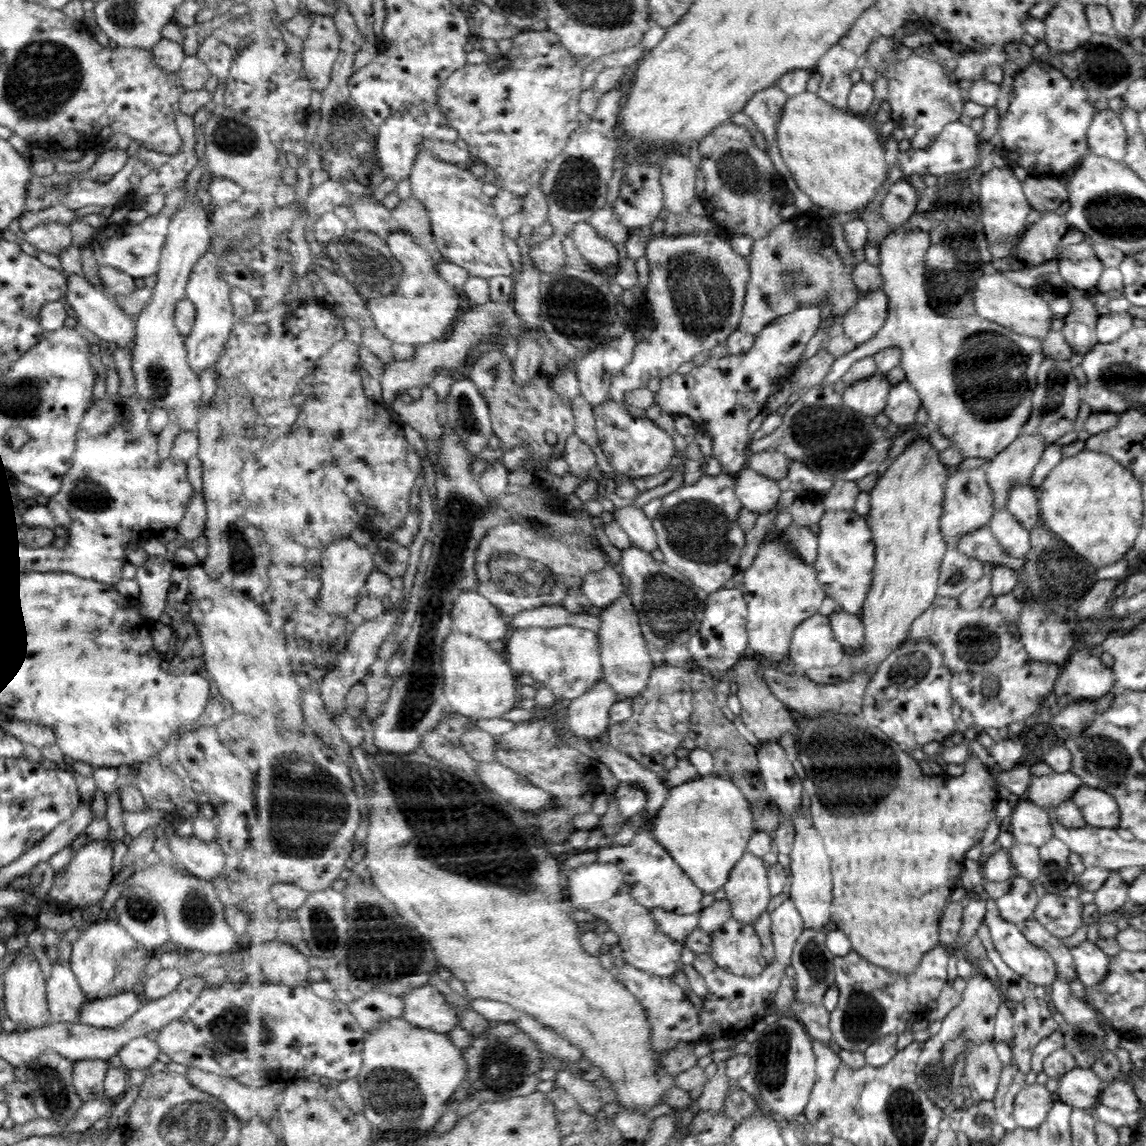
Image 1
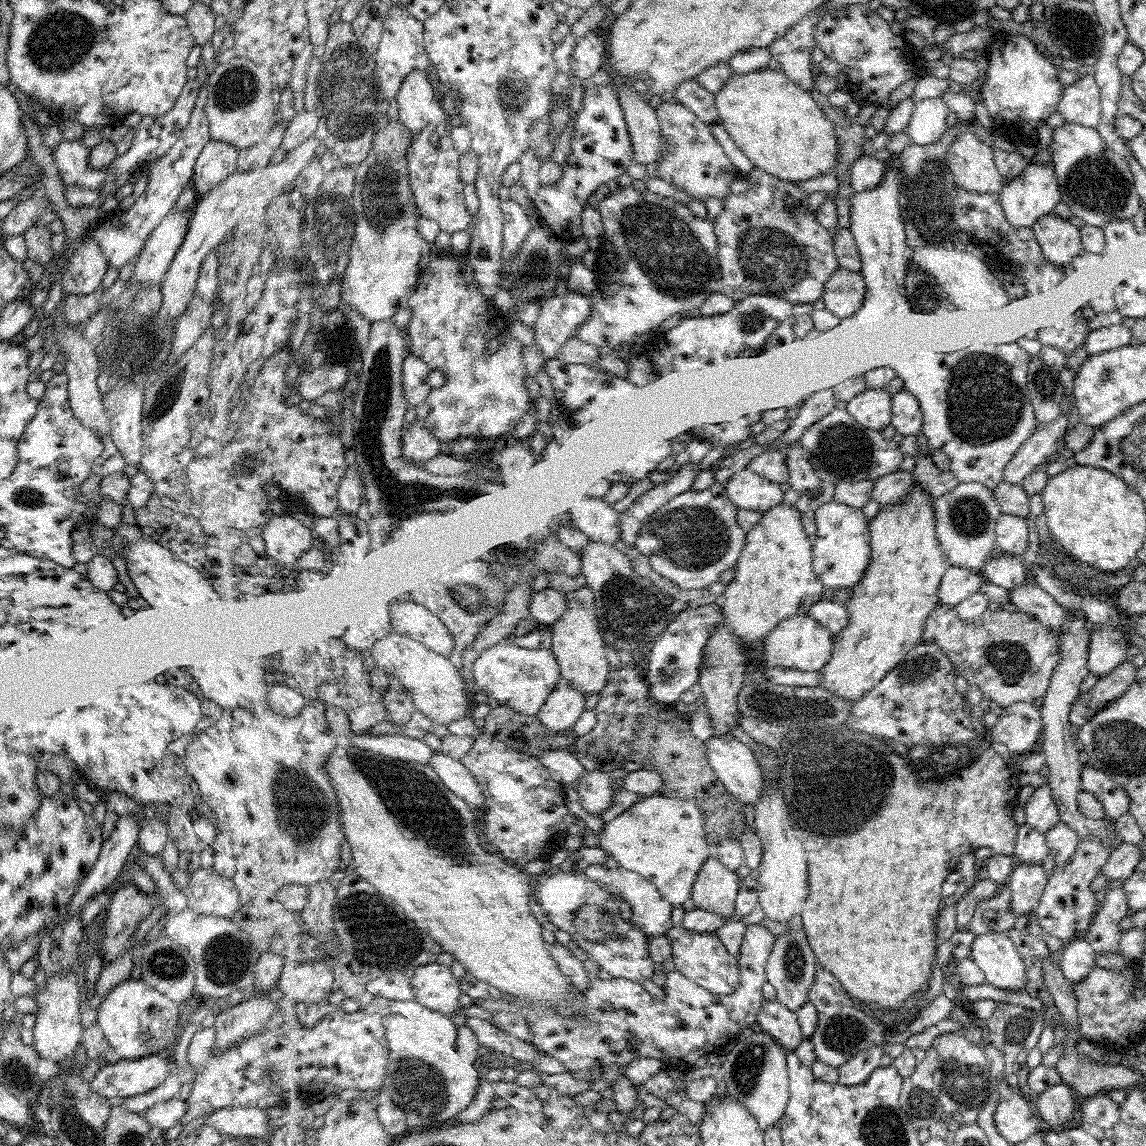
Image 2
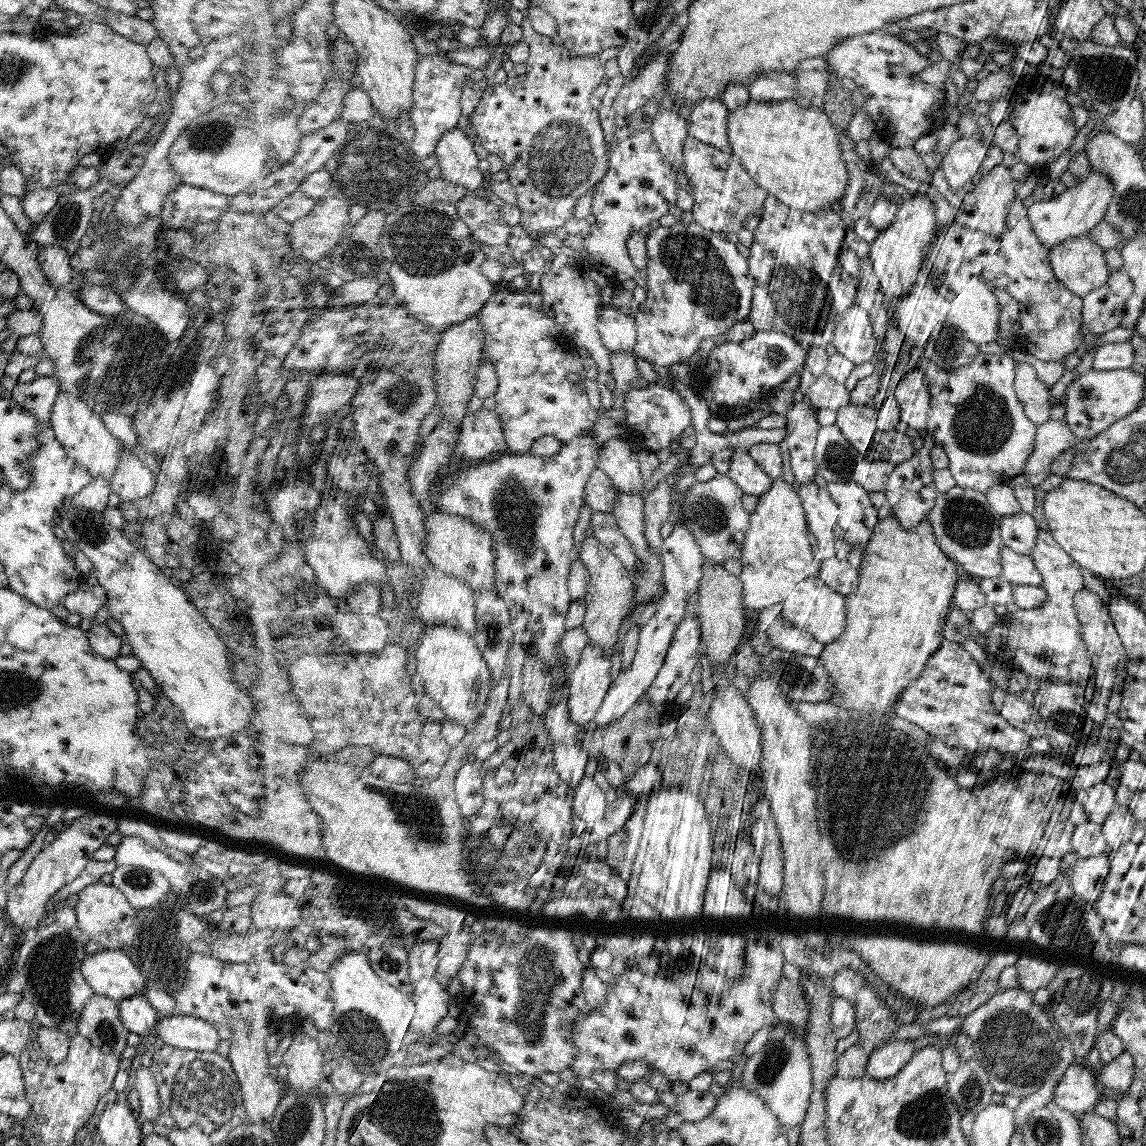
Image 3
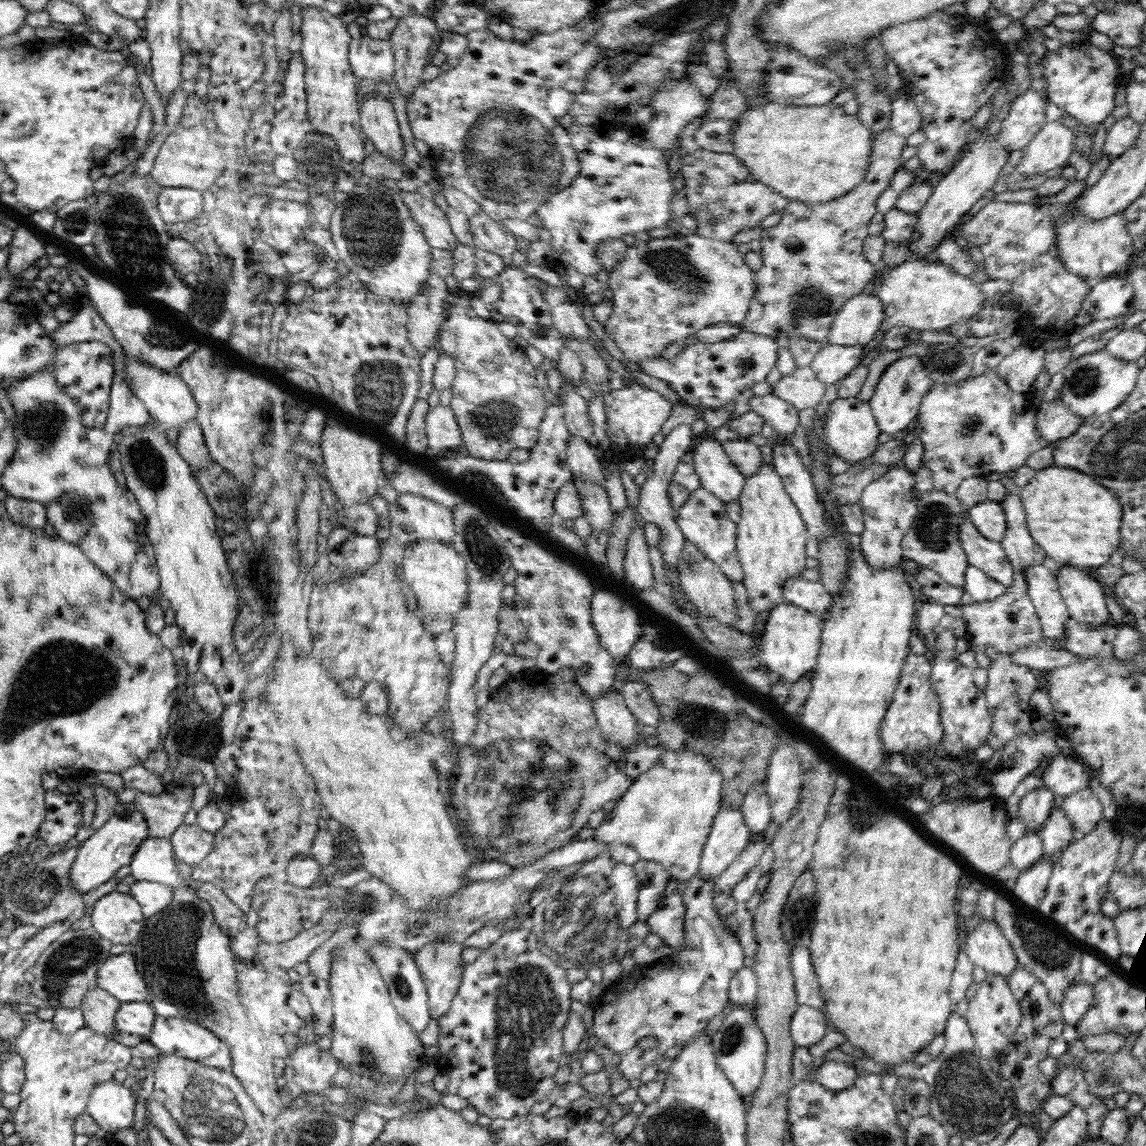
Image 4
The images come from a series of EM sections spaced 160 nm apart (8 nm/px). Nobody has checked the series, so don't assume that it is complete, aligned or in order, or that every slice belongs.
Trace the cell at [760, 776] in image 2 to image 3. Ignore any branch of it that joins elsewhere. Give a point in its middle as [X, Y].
[736, 725]

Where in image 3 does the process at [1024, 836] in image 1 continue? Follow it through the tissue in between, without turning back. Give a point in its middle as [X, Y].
[1100, 800]

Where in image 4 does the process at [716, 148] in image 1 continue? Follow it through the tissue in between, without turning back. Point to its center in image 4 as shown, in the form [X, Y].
[730, 202]

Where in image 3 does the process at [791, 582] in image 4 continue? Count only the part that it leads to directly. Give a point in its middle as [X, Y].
[840, 574]

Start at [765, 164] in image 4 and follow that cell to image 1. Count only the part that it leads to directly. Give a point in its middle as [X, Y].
[839, 161]

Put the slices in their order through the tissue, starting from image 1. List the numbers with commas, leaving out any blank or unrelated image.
1, 2, 3, 4

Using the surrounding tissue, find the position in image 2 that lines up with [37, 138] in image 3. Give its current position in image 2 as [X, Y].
[86, 107]

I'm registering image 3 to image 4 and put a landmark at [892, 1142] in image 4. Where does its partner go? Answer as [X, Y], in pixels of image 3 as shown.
[936, 1113]

